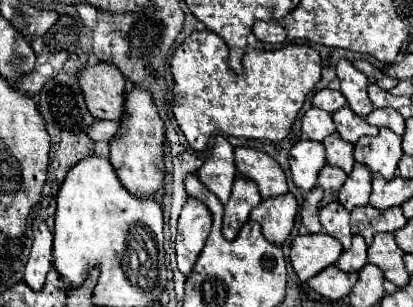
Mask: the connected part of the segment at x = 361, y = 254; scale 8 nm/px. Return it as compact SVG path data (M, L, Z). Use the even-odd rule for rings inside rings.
M355 235L351 249L341 253L337 267L343 269L345 273L351 273L351 271L361 271L365 267L365 263L367 263L367 243L363 237Z

